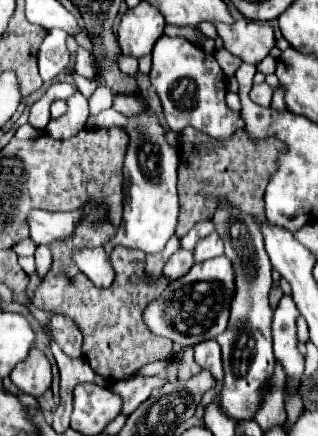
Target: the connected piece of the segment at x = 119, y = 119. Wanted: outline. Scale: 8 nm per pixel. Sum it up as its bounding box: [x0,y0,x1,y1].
[85,92,179,256]

